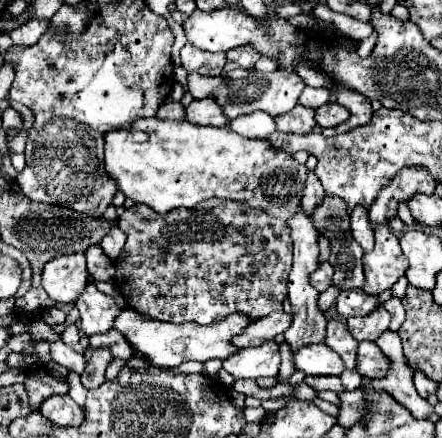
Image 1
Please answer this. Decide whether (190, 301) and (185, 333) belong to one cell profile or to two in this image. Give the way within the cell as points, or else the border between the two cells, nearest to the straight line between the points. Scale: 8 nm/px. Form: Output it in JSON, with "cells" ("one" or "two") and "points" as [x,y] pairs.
{"cells":"two","points":[[127,307],[138,311],[148,318],[176,324],[195,322],[199,325],[210,325],[234,314],[244,314],[246,318],[256,320]]}

